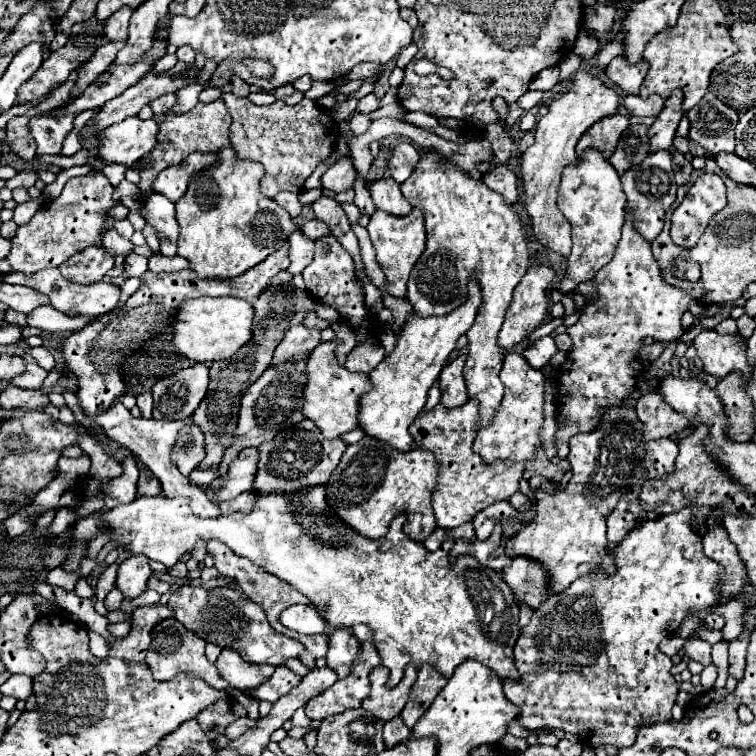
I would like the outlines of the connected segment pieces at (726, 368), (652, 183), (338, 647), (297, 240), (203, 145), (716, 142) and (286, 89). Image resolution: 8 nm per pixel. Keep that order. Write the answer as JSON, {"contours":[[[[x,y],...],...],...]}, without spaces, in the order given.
{"contours":[[[[702,330],[694,338],[694,348],[706,374],[720,380],[730,372],[740,372],[744,380],[750,380],[746,340],[742,336],[720,336],[714,330]]],[[[658,150],[654,154],[648,154],[646,160],[634,168],[630,168],[622,176],[622,188],[626,192],[626,206],[624,212],[632,214],[634,228],[642,234],[644,240],[654,242],[654,238],[660,234],[664,226],[664,214],[670,208],[670,204],[676,200],[678,184],[674,180],[674,166],[672,166],[672,154],[666,150]]],[[[336,628],[330,634],[330,648],[326,654],[328,666],[336,670],[338,678],[346,678],[358,660],[360,640],[352,636],[348,628]]],[[[294,230],[290,234],[288,242],[290,242],[290,252],[288,252],[290,268],[288,268],[288,272],[292,276],[296,276],[296,274],[300,274],[310,264],[312,254],[314,254],[314,240],[306,238],[300,230]]],[[[216,100],[216,102],[210,102],[210,104],[198,104],[194,110],[182,114],[182,116],[174,116],[174,118],[168,118],[166,122],[160,124],[160,132],[158,132],[158,144],[154,146],[154,150],[146,156],[148,160],[152,160],[144,170],[140,170],[140,184],[138,184],[138,190],[144,196],[152,194],[152,182],[156,180],[156,176],[168,168],[168,166],[176,166],[180,164],[190,152],[218,152],[226,146],[230,146],[230,140],[228,140],[228,134],[230,134],[230,124],[232,124],[232,118],[226,110],[226,104],[224,100]]],[[[706,92],[686,116],[690,118],[690,138],[704,148],[706,156],[714,158],[720,152],[734,152],[736,110],[722,104],[712,92]]],[[[290,84],[282,86],[282,88],[276,88],[274,96],[276,96],[276,100],[282,100],[286,104],[296,104],[296,90]]]]}

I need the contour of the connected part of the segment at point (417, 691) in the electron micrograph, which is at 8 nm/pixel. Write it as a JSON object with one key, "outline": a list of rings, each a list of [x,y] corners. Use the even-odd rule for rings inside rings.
{"outline":[[[422,666],[418,670],[418,680],[412,686],[410,700],[406,702],[406,706],[404,706],[402,714],[400,714],[402,722],[408,728],[412,728],[420,720],[420,716],[430,708],[430,704],[434,702],[438,692],[444,688],[444,684],[446,684],[446,678],[442,678],[430,666]]]}

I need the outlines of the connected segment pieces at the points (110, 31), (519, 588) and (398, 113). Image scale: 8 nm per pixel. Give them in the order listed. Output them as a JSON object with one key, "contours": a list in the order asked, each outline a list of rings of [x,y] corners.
{"contours":[[[[120,8],[118,12],[114,12],[104,24],[104,36],[108,40],[126,40],[130,16],[132,16],[132,8]]],[[[514,558],[508,568],[502,570],[504,582],[512,588],[518,602],[526,602],[530,608],[538,608],[546,596],[546,572],[534,564],[534,560]]],[[[399,102],[389,104],[386,106],[380,106],[376,112],[370,114],[370,120],[376,120],[384,117],[398,118],[405,121],[406,111],[401,110],[402,105]]]]}

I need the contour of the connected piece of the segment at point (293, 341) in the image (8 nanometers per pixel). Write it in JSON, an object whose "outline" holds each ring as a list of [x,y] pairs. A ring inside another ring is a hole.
{"outline":[[[294,326],[286,332],[284,340],[274,350],[272,366],[284,364],[284,362],[300,362],[310,356],[310,352],[320,344],[320,332],[310,330],[306,326]]]}

